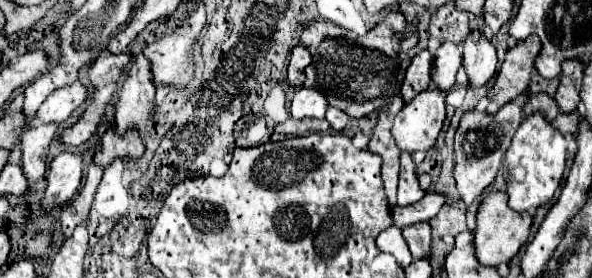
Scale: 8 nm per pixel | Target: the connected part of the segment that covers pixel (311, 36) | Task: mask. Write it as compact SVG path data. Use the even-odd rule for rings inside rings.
M312 22L302 32L300 41L306 48L310 48L310 46L318 46L324 38L343 38L348 34L348 31L334 26L332 22Z

